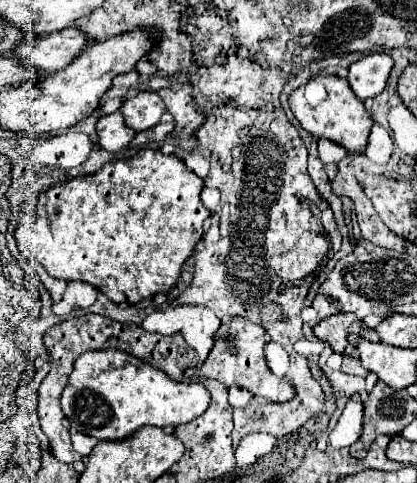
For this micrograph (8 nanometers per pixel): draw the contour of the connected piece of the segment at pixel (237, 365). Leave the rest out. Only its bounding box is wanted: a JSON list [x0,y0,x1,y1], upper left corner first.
[192,317,296,403]

